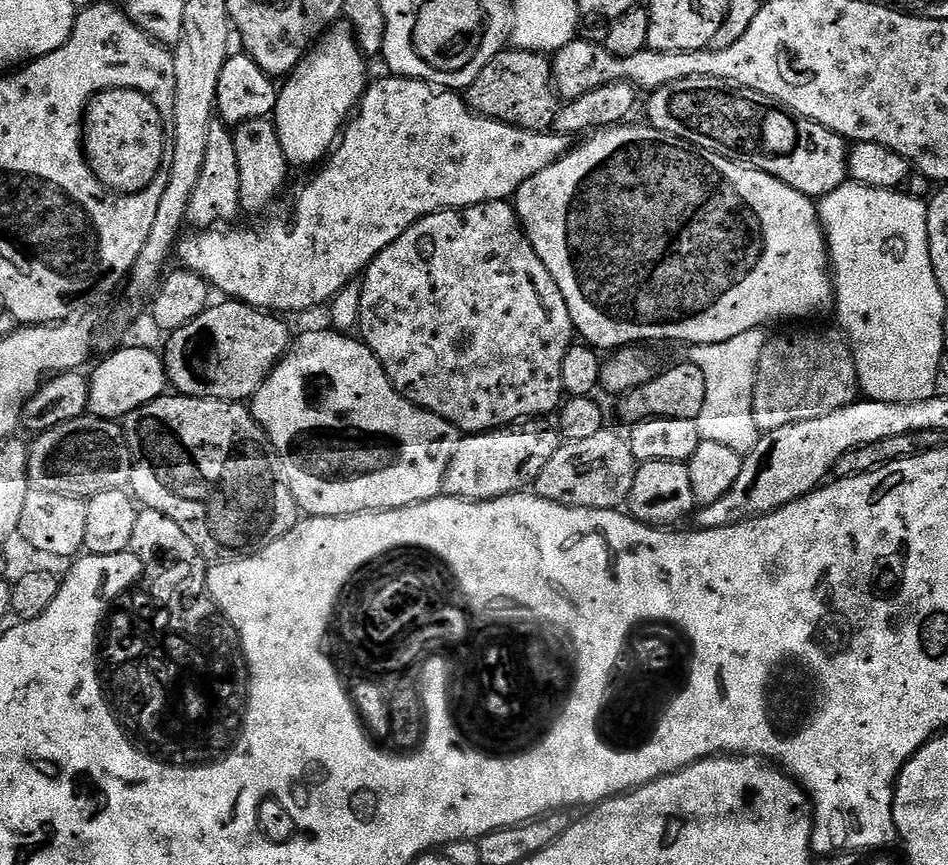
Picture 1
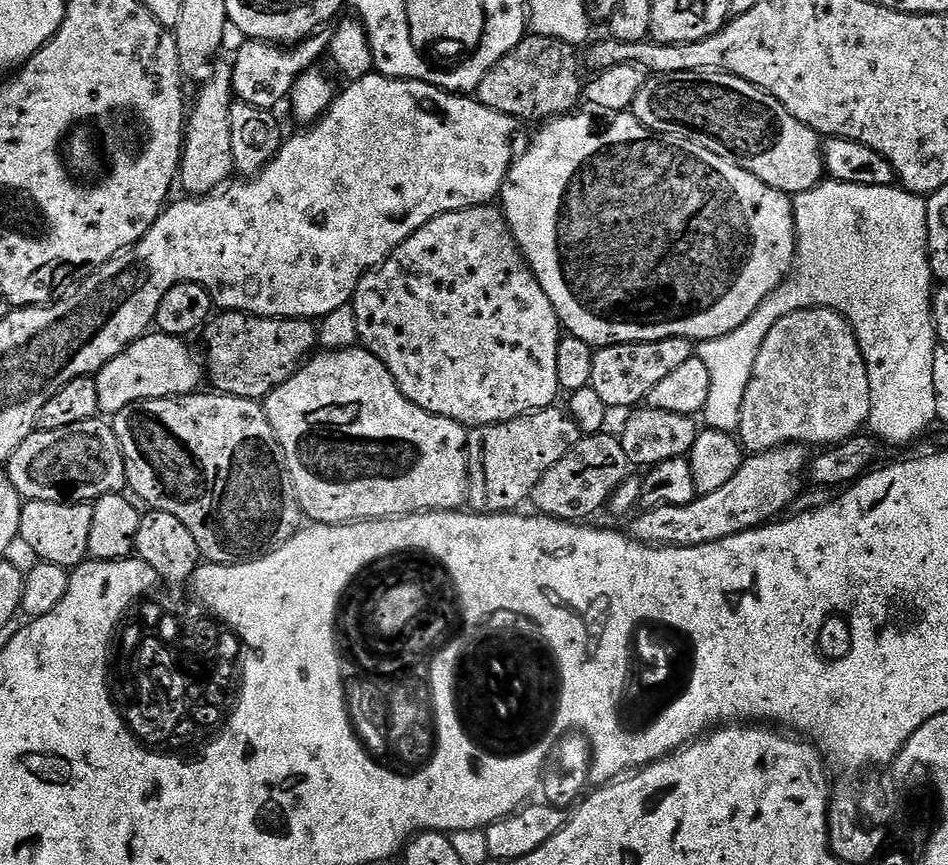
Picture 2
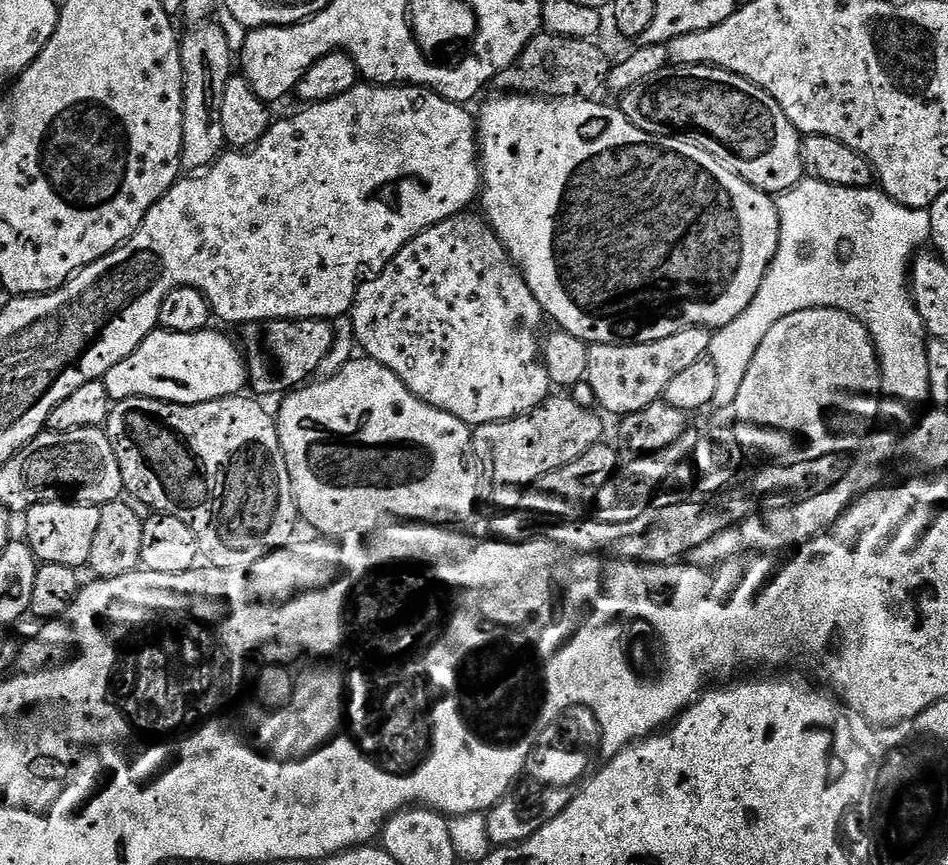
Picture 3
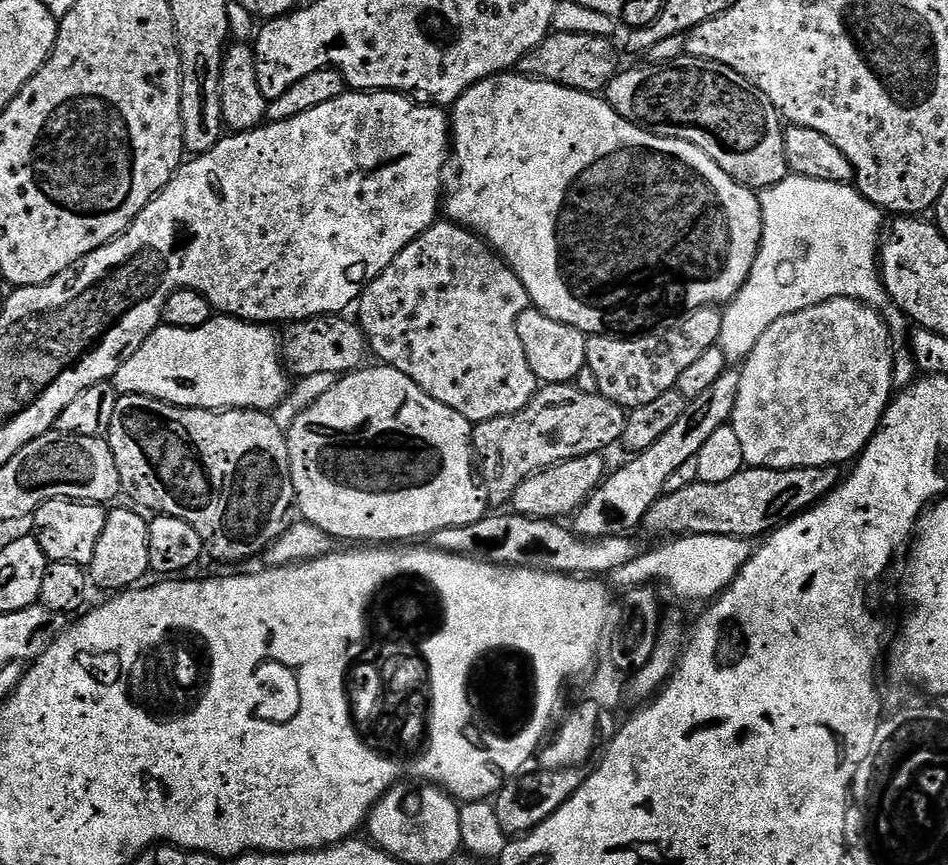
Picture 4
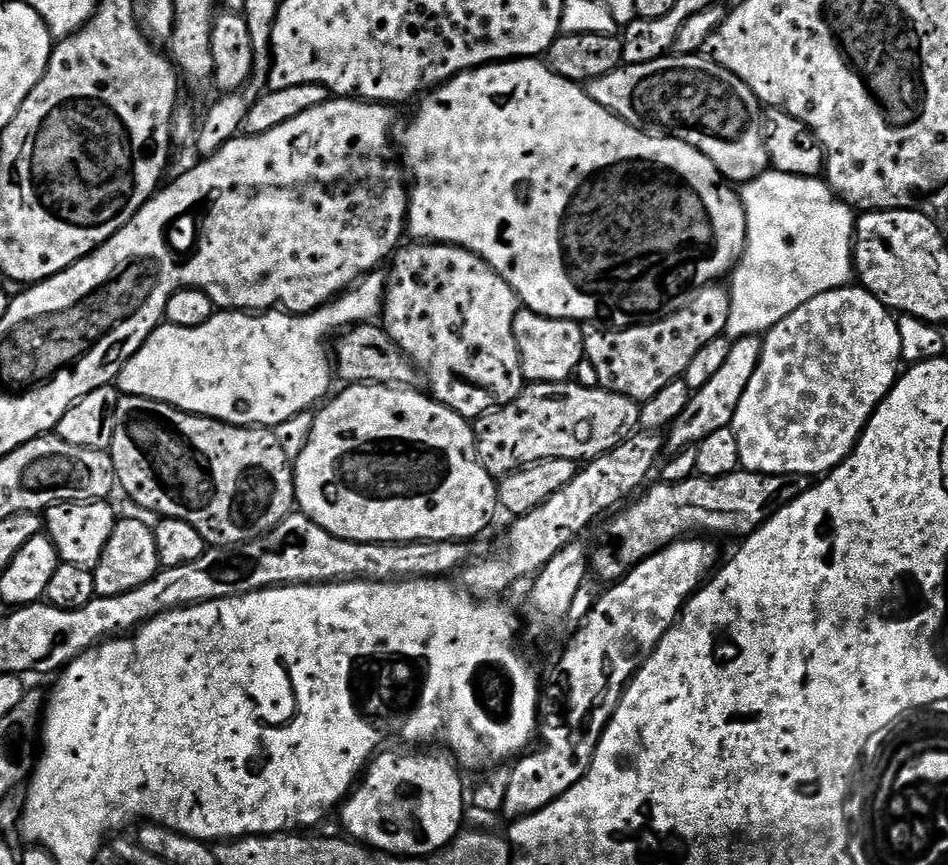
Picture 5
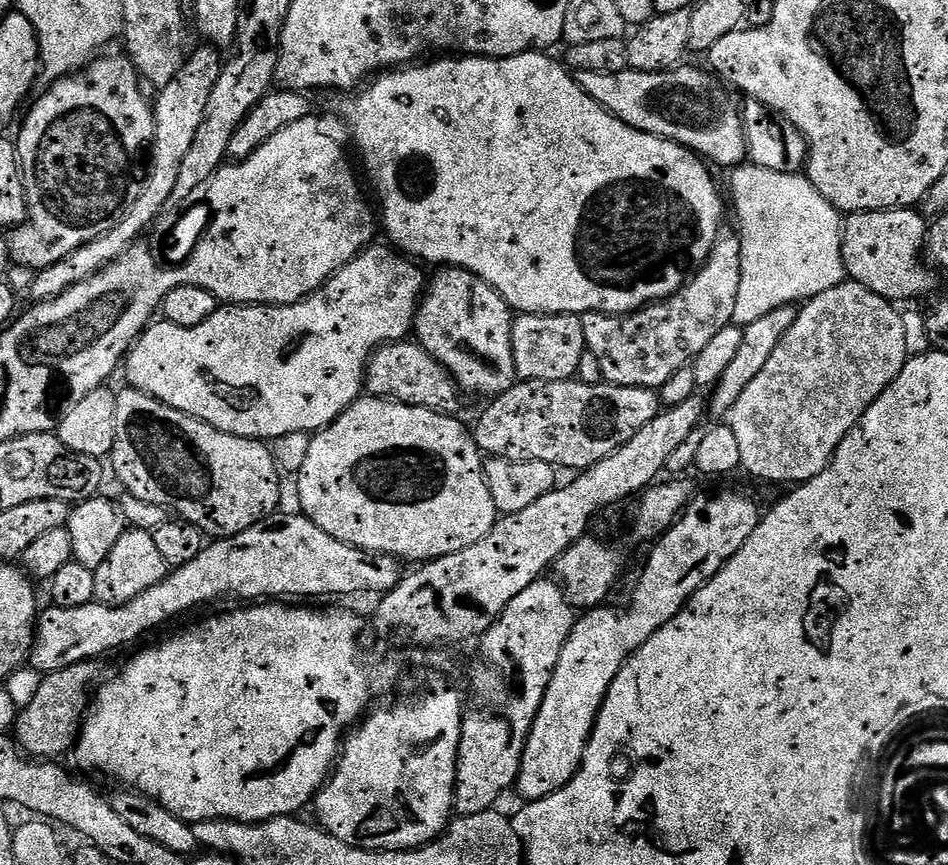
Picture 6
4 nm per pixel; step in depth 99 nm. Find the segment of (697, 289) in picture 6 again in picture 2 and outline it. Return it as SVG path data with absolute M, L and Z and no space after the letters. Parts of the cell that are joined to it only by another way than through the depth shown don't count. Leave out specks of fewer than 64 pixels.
M666 338L658 342L638 342L637 344L607 344L594 351L594 366L590 369L590 387L598 393L598 398L606 402L610 410L624 408L632 410L647 401L650 390L658 386L668 375L674 374L694 354L691 340Z

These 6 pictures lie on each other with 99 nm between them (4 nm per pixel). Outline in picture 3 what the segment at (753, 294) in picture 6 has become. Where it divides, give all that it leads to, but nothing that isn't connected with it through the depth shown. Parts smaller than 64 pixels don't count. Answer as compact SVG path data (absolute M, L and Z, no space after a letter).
M807 178L788 192L779 193L776 209L780 219L778 250L757 293L732 322L712 332L707 359L712 361L718 378L718 390L714 390L715 407L731 409L734 398L738 398L742 378L754 358L754 350L762 346L762 338L766 338L768 331L776 323L782 322L782 318L811 308L842 310L866 326L876 347L876 357L880 360L880 391L887 399L889 396L904 404L927 401L930 390L927 346L930 337L912 300L910 269L914 257L929 243L932 235L931 211L902 206L876 186L843 188Z

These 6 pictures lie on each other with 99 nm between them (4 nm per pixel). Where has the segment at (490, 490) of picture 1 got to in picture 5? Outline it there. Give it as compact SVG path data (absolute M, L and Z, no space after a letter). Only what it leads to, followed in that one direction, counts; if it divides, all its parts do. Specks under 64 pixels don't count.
M575 382L562 384L528 384L506 406L496 408L476 417L474 431L476 449L482 466L494 478L503 478L520 468L528 468L550 458L566 458L577 462L587 462L614 450L614 446L630 438L640 428L640 404L617 392L606 389L587 388Z

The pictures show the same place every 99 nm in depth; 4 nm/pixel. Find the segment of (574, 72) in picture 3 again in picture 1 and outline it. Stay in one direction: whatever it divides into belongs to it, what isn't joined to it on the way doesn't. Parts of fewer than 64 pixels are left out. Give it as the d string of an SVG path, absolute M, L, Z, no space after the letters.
M502 50L493 60L482 66L478 78L470 82L466 90L466 103L478 116L487 120L497 120L502 124L512 124L515 128L543 132L556 123L556 112L562 107L556 89L552 86L552 61L542 52L522 52L519 50Z

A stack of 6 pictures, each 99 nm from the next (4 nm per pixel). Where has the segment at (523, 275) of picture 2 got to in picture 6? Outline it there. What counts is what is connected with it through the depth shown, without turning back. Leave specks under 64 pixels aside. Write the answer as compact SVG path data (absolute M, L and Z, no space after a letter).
M444 266L437 272L416 309L415 343L442 362L465 393L487 398L502 395L518 380L512 349L513 309L482 278L464 268Z

